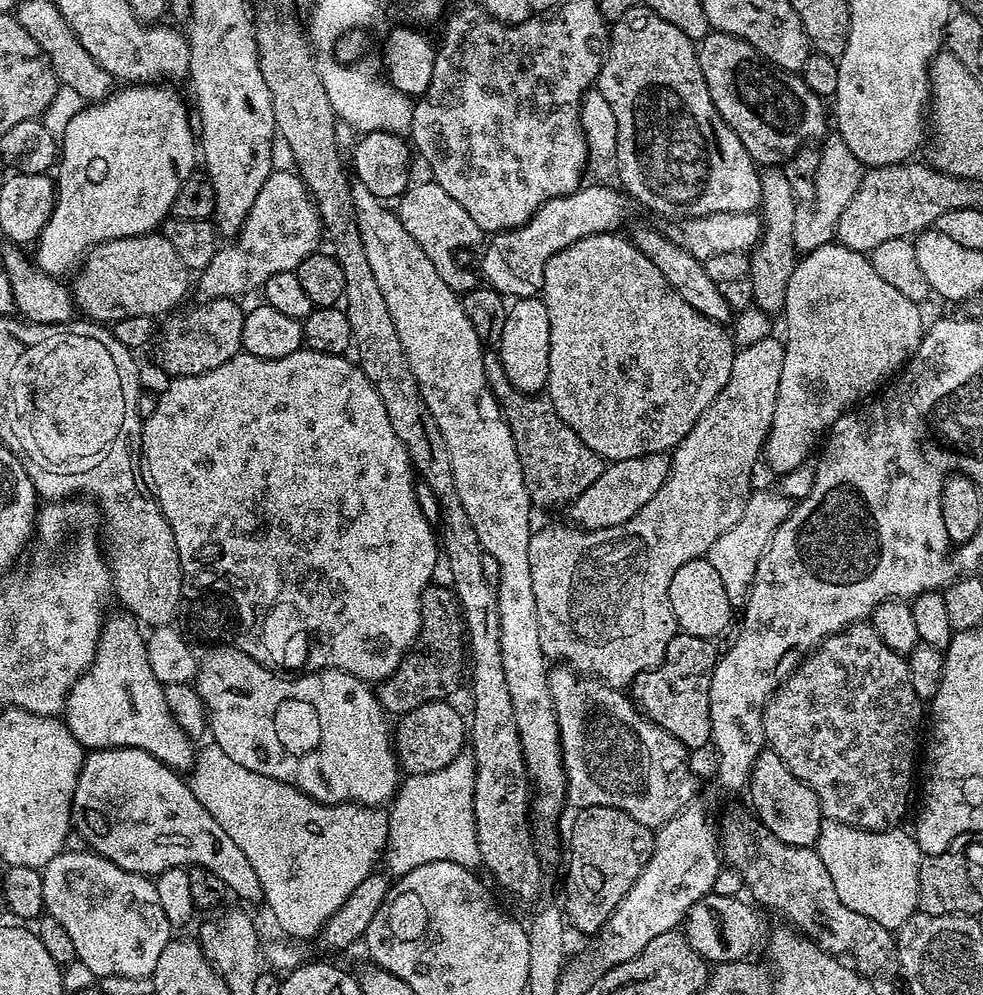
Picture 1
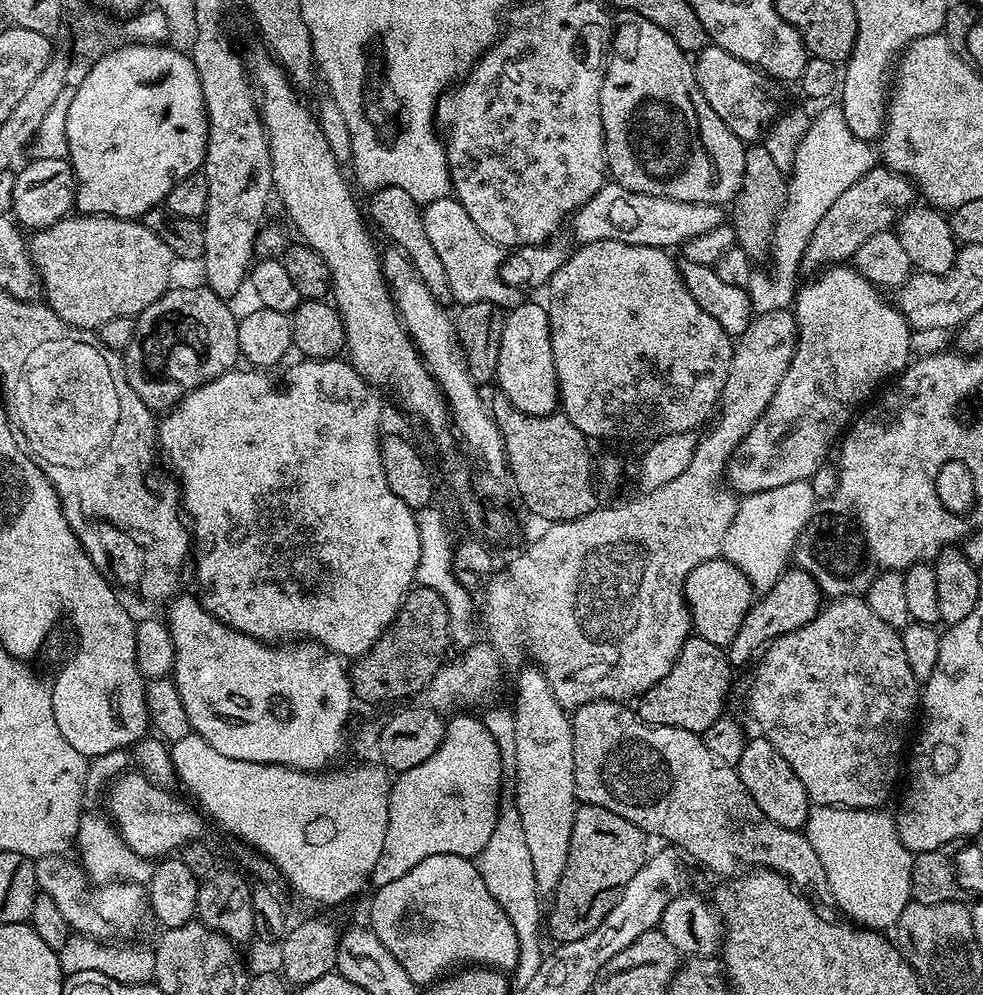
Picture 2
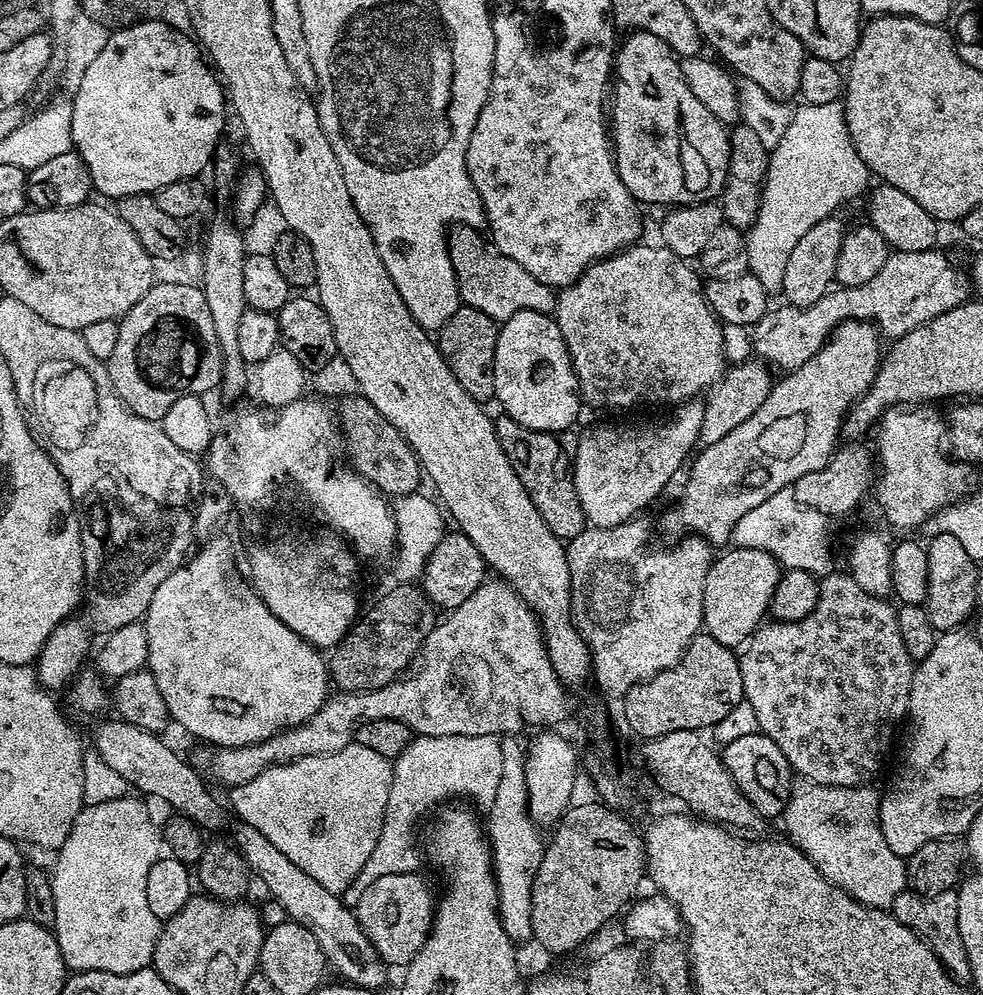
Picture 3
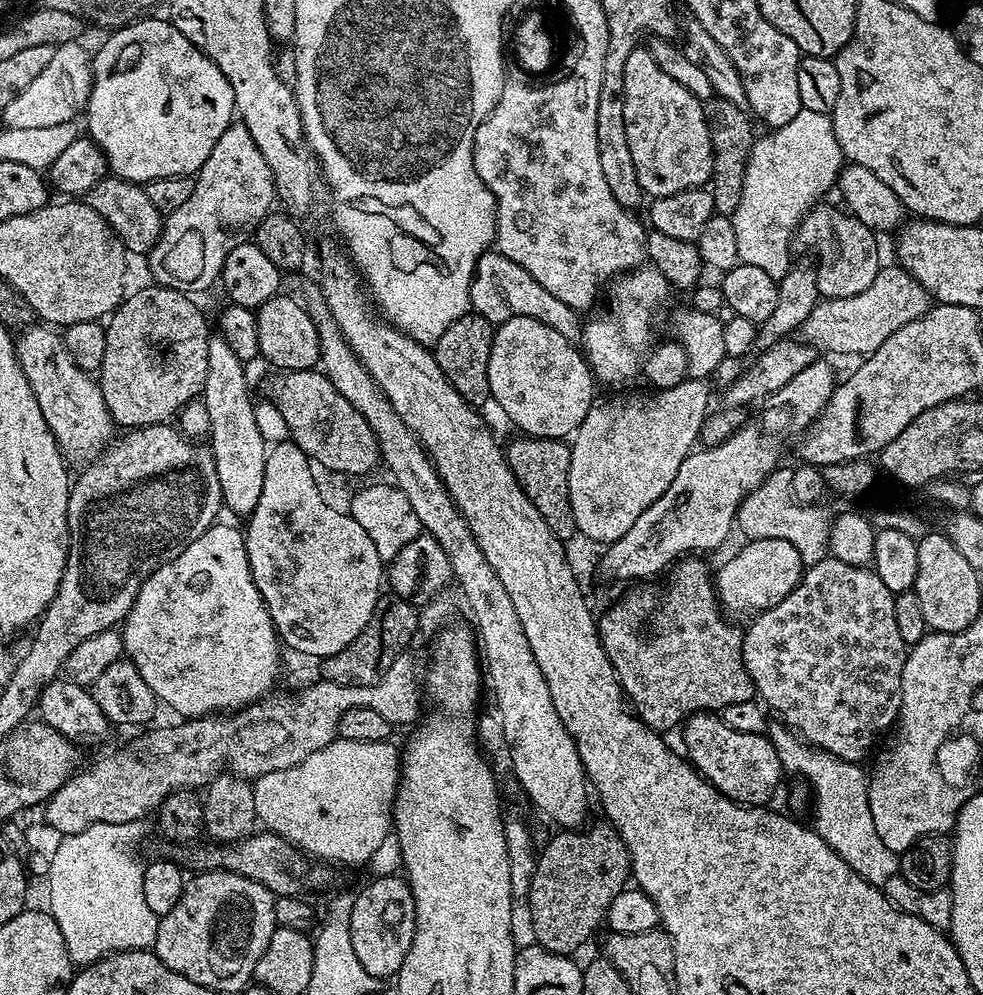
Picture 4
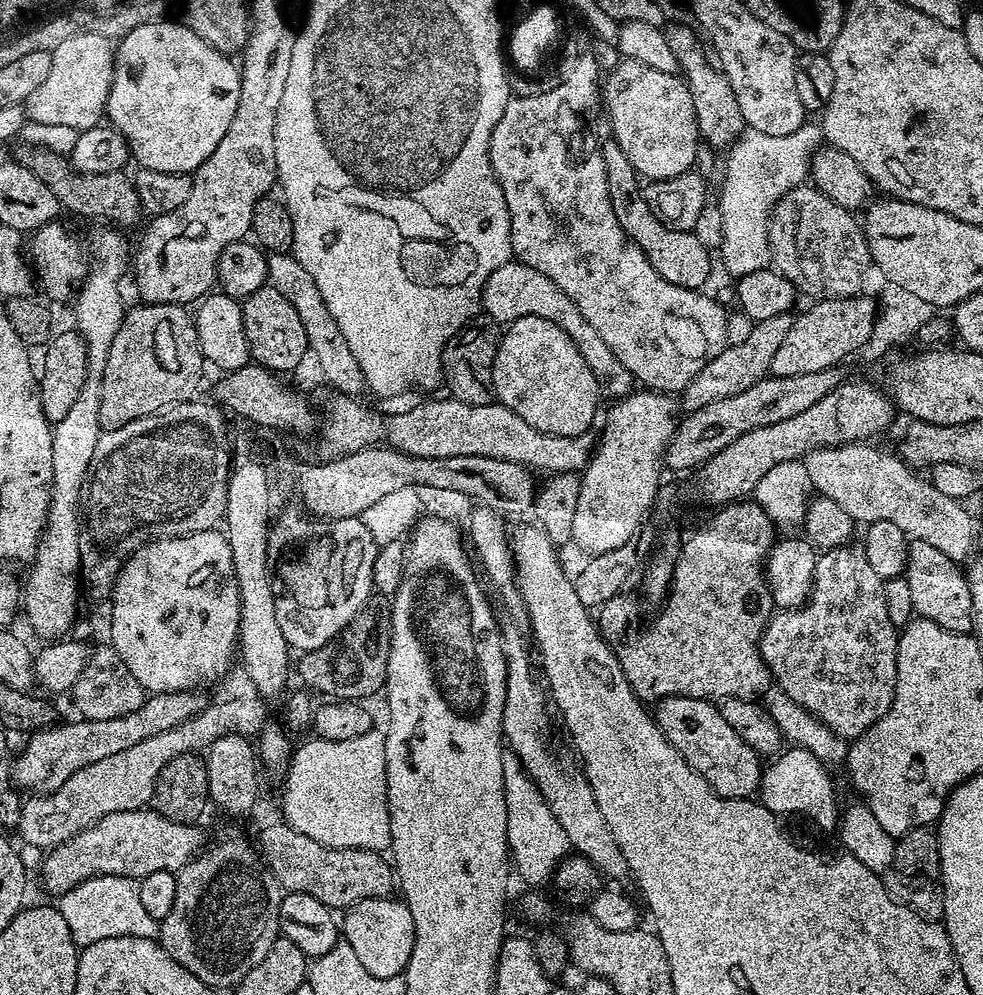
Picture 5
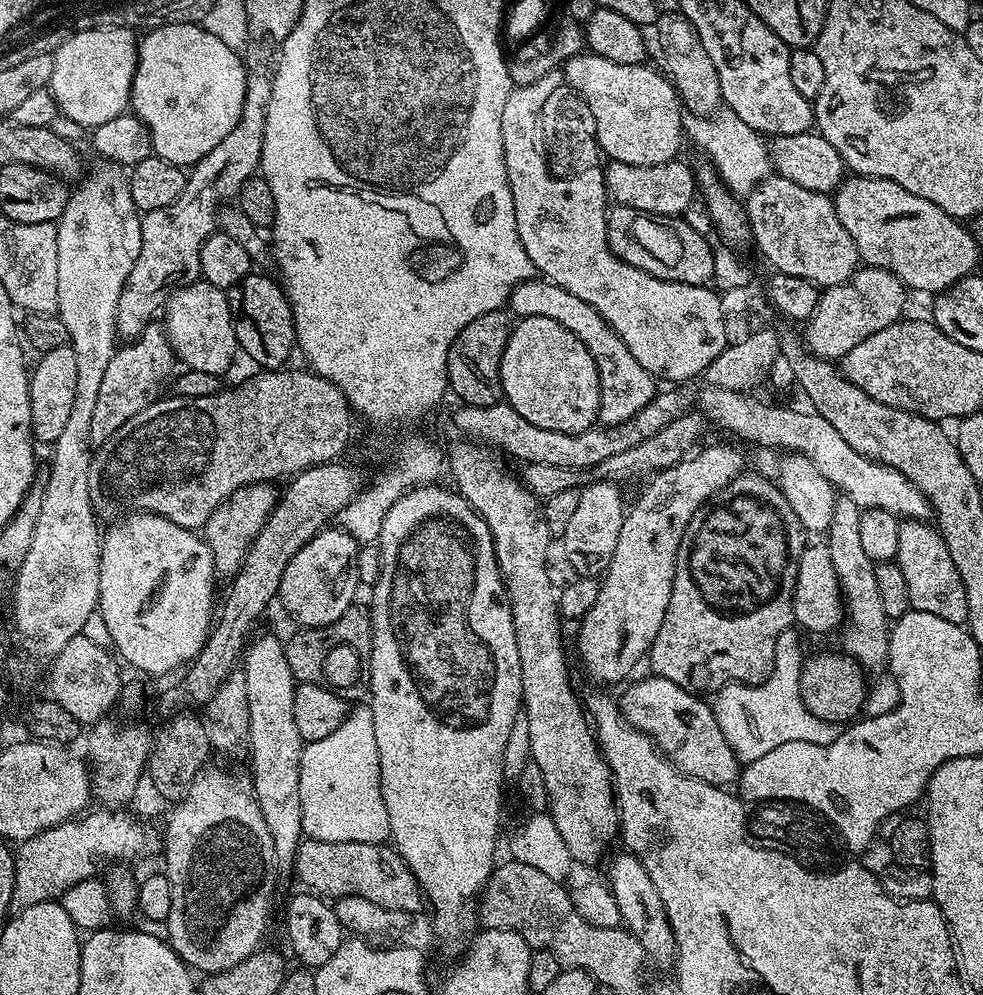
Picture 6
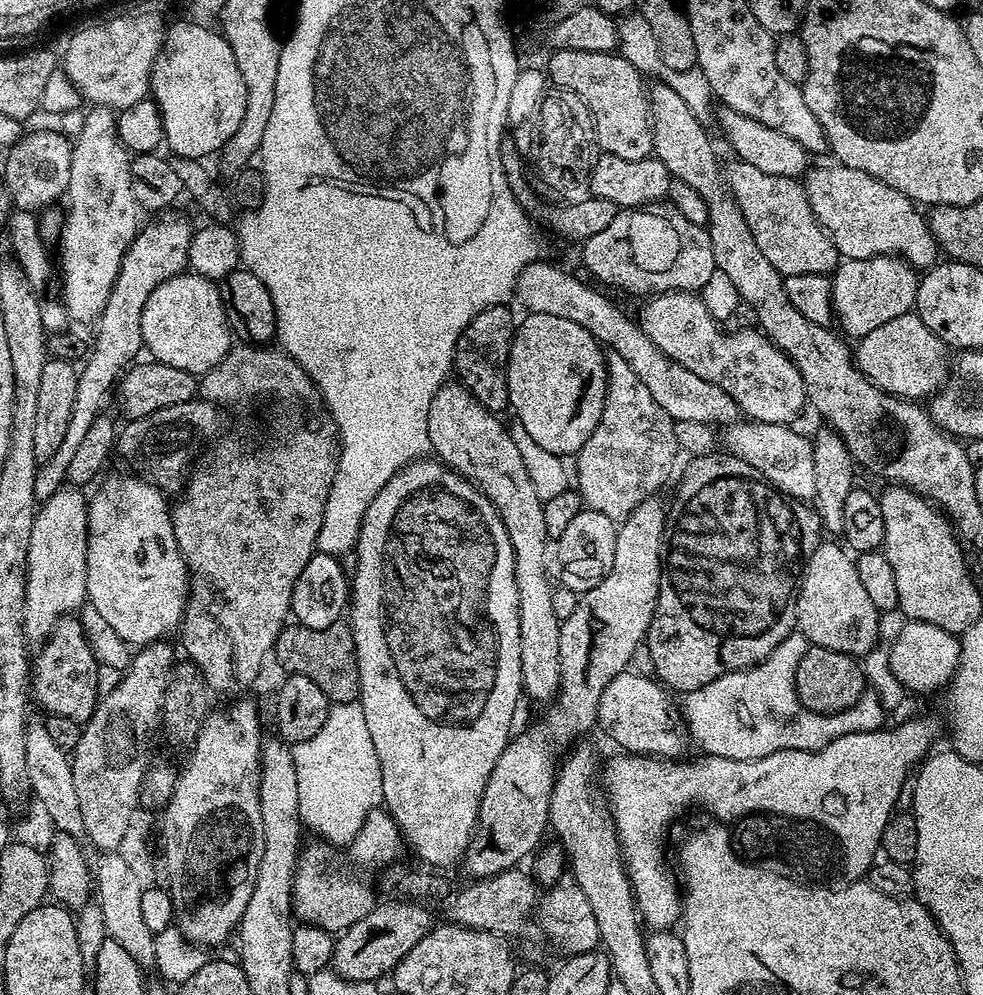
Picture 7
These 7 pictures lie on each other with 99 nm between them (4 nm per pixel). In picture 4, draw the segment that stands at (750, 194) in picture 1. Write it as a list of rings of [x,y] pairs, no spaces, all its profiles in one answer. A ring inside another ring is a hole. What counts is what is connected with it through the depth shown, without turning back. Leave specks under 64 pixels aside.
[[[647,47],[632,49],[624,67],[622,103],[626,110],[626,142],[630,142],[630,158],[634,158],[634,170],[638,173],[640,191],[645,197],[655,198],[666,194],[678,194],[678,190],[703,188],[712,179],[714,150],[710,142],[710,126],[704,113],[704,104],[686,86],[678,86],[662,66],[654,60]]]

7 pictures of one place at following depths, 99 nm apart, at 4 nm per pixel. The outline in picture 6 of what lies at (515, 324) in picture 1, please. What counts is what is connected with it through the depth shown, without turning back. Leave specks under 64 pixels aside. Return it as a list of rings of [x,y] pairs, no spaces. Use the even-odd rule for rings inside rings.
[[[525,316],[513,327],[502,354],[500,385],[504,387],[504,400],[508,405],[518,410],[526,422],[542,426],[542,430],[578,434],[597,423],[600,414],[598,366],[594,366],[590,350],[586,350],[586,346],[582,346],[582,342],[578,342],[578,338],[574,338],[566,326],[558,326],[558,322],[549,316]]]

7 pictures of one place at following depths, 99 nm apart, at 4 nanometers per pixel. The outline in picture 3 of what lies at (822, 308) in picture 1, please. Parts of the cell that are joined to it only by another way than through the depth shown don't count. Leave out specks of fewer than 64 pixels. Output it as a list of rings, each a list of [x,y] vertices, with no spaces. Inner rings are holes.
[[[848,320],[845,324],[837,324],[822,350],[818,350],[814,358],[802,362],[802,366],[794,371],[781,375],[773,383],[766,402],[762,402],[762,406],[758,406],[758,410],[754,410],[754,414],[750,414],[742,426],[730,430],[730,434],[726,434],[726,438],[721,438],[719,442],[703,445],[695,453],[691,461],[692,469],[691,464],[687,469],[688,481],[684,484],[684,493],[680,501],[661,518],[661,526],[672,538],[691,534],[701,536],[713,546],[727,545],[742,514],[766,502],[770,494],[791,488],[798,482],[798,478],[802,478],[802,474],[822,470],[838,447],[836,439],[841,439],[844,415],[866,394],[866,390],[870,390],[876,371],[880,369],[882,347],[879,339],[877,325],[867,320]]]

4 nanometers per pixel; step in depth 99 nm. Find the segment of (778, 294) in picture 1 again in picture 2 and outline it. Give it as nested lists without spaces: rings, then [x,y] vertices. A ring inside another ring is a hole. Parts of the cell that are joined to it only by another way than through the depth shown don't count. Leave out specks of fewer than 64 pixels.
[[[756,142],[744,150],[744,173],[742,174],[742,186],[738,190],[736,199],[730,204],[730,223],[736,231],[736,242],[753,261],[760,260],[769,255],[772,246],[772,235],[776,229],[776,219],[780,217],[780,212],[788,200],[788,180],[782,170],[778,170],[778,165],[774,158],[770,158],[770,150],[766,150],[763,143]]]

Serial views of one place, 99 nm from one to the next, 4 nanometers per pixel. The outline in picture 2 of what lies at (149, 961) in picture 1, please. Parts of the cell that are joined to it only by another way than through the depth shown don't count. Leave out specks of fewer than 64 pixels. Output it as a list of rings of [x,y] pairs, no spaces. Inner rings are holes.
[[[46,855],[35,859],[35,882],[39,891],[52,898],[62,915],[67,920],[71,929],[79,935],[89,936],[95,940],[114,942],[117,940],[130,940],[140,928],[144,916],[147,917],[147,895],[141,885],[133,884],[124,880],[111,881],[103,884],[93,884],[85,874],[83,867],[77,861],[68,860],[65,855]]]

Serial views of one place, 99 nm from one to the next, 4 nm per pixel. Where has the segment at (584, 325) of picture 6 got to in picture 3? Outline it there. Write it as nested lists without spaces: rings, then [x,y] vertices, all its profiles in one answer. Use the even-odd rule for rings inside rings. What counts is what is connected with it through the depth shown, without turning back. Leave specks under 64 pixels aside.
[[[465,224],[455,225],[448,233],[448,253],[450,254],[450,262],[454,266],[456,285],[460,291],[461,301],[467,307],[482,310],[482,314],[486,314],[497,322],[508,320],[518,310],[555,313],[557,293],[553,288],[538,282],[538,278],[534,278],[534,274],[526,274],[526,270],[522,270],[522,266],[518,266],[518,262],[514,262],[514,258],[506,258],[506,254],[498,251],[491,242],[486,242],[485,237],[483,240],[479,236],[480,234],[477,229],[467,228]]]

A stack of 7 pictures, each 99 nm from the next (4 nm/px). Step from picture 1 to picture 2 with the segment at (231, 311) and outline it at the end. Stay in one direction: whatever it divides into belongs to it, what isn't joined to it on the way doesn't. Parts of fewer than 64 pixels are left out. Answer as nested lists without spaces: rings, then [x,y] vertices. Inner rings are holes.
[[[207,286],[200,288],[169,287],[168,291],[158,298],[146,310],[136,317],[136,329],[130,346],[122,354],[124,376],[128,384],[142,398],[142,402],[150,409],[171,410],[179,404],[180,399],[190,394],[198,386],[218,378],[224,372],[233,371],[237,367],[236,360],[241,359],[238,346],[238,316],[232,313],[229,301],[221,299]]]

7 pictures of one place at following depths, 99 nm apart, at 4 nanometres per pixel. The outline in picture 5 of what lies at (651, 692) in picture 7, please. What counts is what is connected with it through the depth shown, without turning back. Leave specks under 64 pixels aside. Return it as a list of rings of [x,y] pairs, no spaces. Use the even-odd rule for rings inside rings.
[[[667,696],[654,708],[656,725],[664,732],[665,738],[686,758],[688,765],[712,788],[712,791],[731,800],[743,800],[757,795],[762,771],[761,753],[755,752],[722,718],[719,707],[711,700]]]

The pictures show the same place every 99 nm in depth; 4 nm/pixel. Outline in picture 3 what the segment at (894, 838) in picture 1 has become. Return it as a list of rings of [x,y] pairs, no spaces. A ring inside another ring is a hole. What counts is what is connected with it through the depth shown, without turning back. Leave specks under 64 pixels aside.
[[[796,778],[784,803],[782,823],[787,839],[803,850],[831,884],[868,908],[888,910],[894,898],[908,888],[908,870],[905,857],[894,854],[882,838],[880,798],[872,786],[835,788]]]

